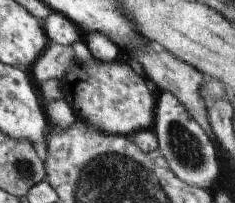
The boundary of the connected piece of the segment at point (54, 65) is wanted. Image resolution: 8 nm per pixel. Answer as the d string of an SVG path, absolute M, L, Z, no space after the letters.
M48 42L46 48L30 66L32 78L36 82L52 79L60 81L71 67L73 61L77 62L70 45L62 46Z

